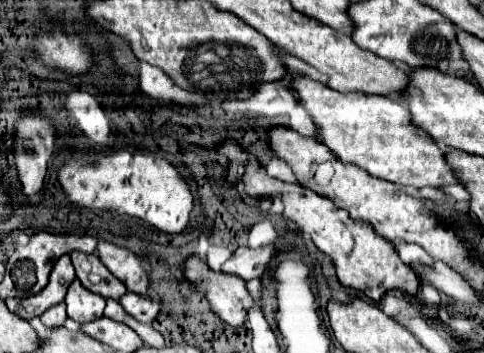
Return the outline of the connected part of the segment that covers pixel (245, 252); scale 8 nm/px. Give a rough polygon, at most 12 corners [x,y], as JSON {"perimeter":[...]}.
{"perimeter":[[239,247],[221,271],[245,281],[263,277],[279,249]]}

